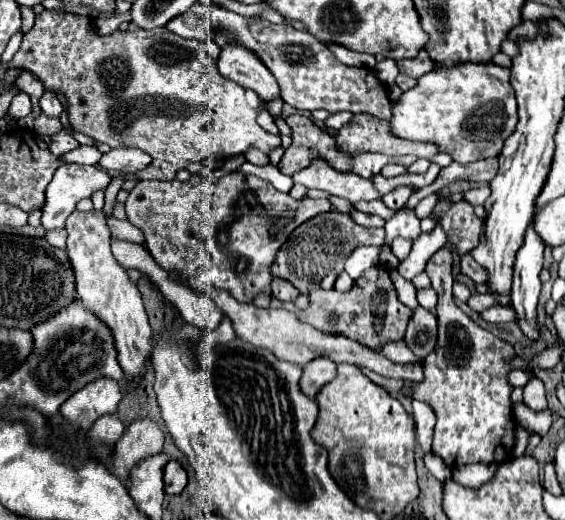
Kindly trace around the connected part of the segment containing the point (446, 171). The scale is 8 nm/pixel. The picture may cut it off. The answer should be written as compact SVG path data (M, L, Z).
M485 158L485 160L477 160L477 162L471 162L471 164L459 164L459 162L453 162L451 166L447 168L441 168L437 180L431 184L431 186L425 186L419 190L419 194L413 194L409 200L407 200L407 208L415 208L419 204L421 198L433 194L433 192L439 192L443 188L447 188L451 182L455 180L467 180L467 182L491 182L497 174L497 158Z

